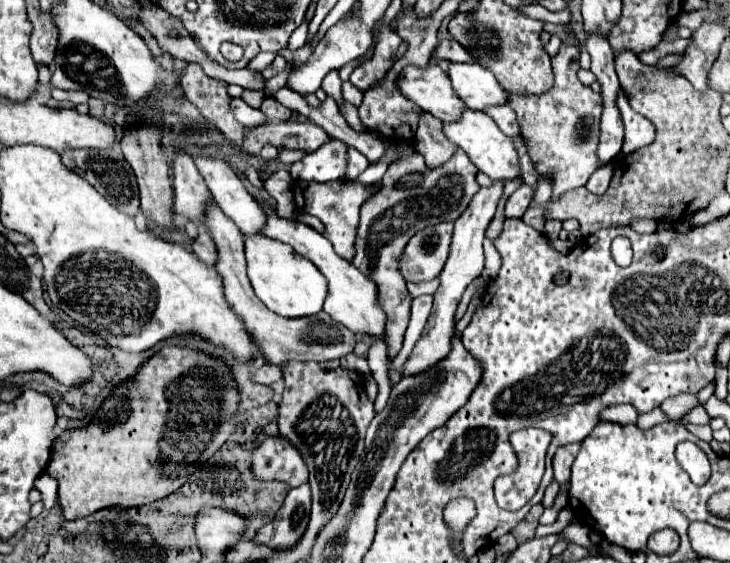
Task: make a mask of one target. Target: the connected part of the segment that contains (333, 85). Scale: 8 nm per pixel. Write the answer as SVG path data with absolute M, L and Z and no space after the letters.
M331 72L331 74L327 74L327 78L323 80L323 86L321 86L321 90L327 94L327 96L331 96L331 98L335 98L335 102L341 106L343 104L343 96L341 96L341 78L339 78L339 72Z

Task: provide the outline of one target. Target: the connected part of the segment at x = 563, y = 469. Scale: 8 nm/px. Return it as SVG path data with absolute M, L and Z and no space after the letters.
M579 442L577 444L567 444L567 446L561 446L555 456L553 456L553 470L555 470L555 480L559 484L565 484L569 480L569 474L571 474L571 464L579 452Z

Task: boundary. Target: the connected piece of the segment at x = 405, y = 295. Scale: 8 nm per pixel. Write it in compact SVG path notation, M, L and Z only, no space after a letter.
M457 150L451 160L437 168L427 168L423 156L415 152L393 162L383 176L383 188L361 206L361 222L355 242L357 254L353 258L353 264L369 278L375 278L375 284L379 286L379 298L383 298L383 310L387 310L387 344L391 360L397 356L403 344L411 314L411 298L417 298L421 294L433 296L440 284L437 277L431 282L407 282L405 288L405 278L399 276L399 254L403 252L405 242L409 242L415 232L433 224L441 224L447 218L455 220L459 214L465 212L471 198L479 190L479 184L475 180L477 172L479 170L463 150Z

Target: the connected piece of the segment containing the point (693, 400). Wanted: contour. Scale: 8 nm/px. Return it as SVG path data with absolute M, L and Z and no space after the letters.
M679 394L673 398L667 398L661 402L661 410L665 412L665 416L669 420L683 420L687 412L691 412L695 406L699 406L701 402L697 400L697 396L693 394Z

